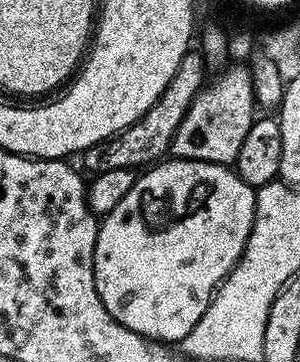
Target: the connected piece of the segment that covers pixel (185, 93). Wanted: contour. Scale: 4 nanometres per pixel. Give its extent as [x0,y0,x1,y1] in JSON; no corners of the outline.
[82,48,206,174]

